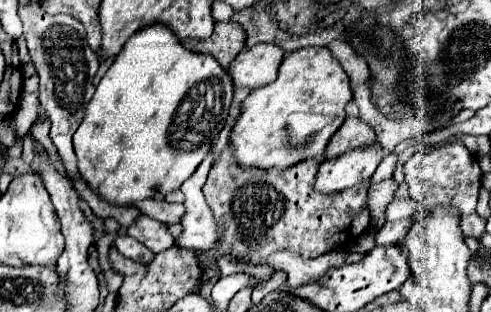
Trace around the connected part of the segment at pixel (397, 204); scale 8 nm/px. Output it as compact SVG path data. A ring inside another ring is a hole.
M396 199L388 205L386 209L386 219L388 221L398 221L398 219L406 219L412 217L418 211L418 203L414 199Z

